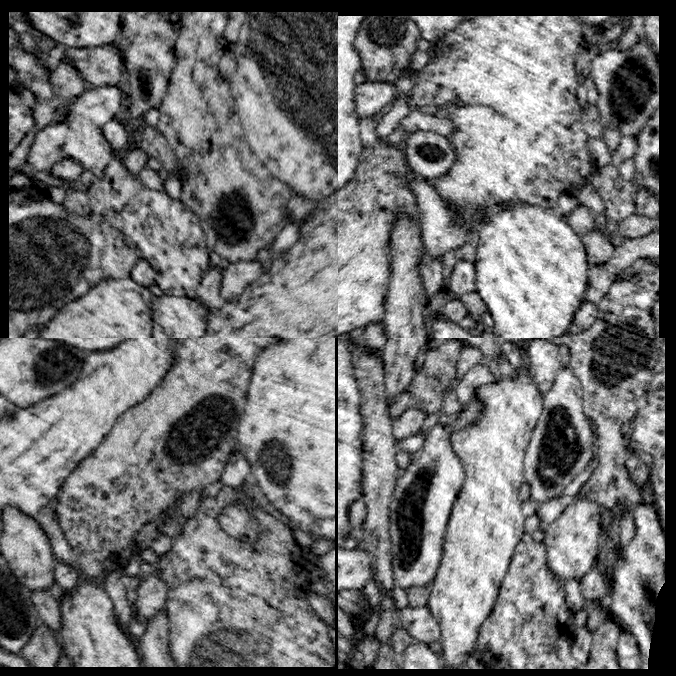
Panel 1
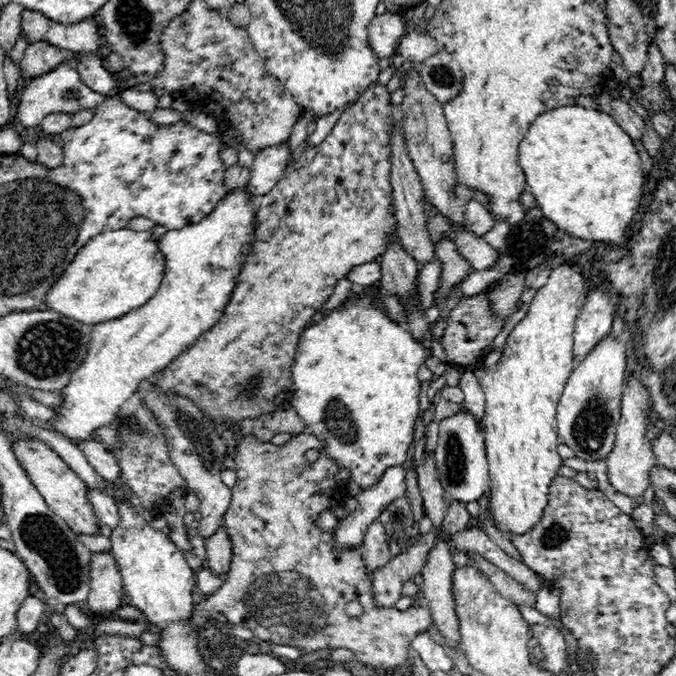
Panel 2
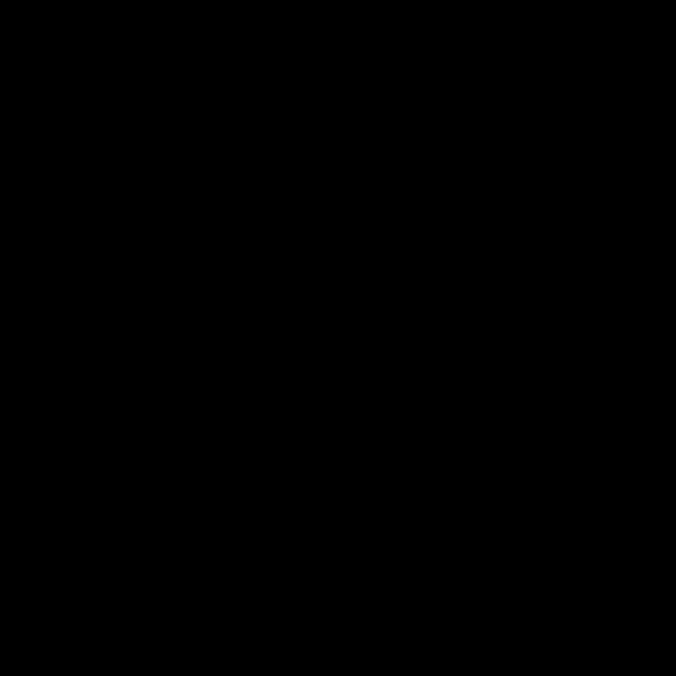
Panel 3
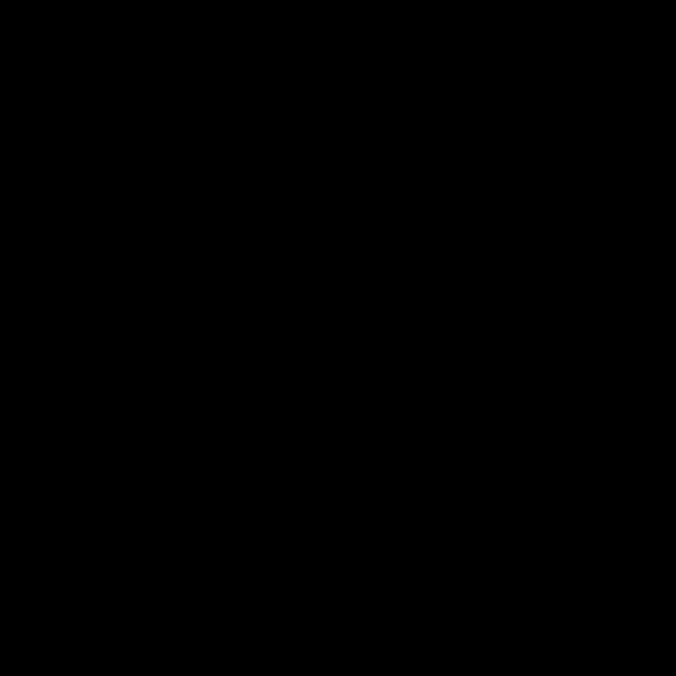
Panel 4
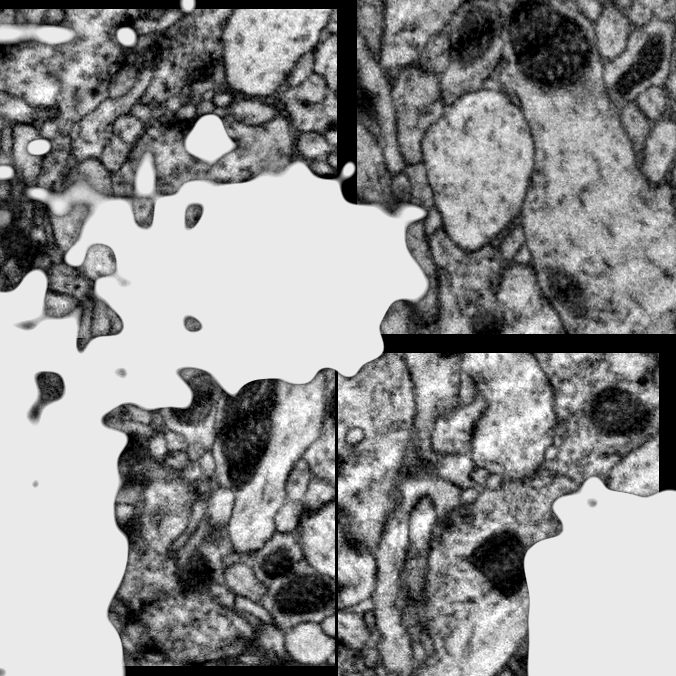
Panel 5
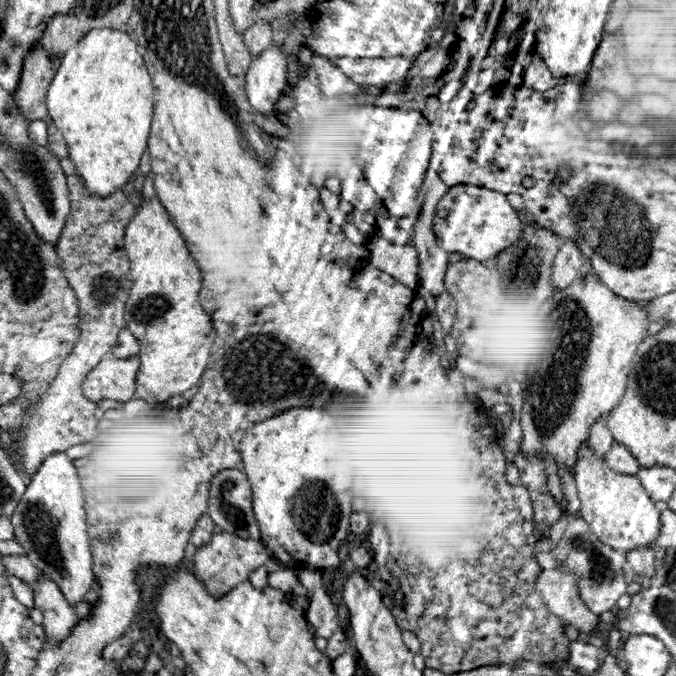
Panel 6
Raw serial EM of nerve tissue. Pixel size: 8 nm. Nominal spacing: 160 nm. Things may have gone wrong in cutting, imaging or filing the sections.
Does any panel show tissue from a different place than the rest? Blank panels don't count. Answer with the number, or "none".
none

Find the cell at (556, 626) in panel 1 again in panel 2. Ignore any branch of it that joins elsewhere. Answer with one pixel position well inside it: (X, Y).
(591, 550)

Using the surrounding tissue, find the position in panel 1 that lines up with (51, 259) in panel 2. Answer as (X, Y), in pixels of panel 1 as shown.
(70, 293)

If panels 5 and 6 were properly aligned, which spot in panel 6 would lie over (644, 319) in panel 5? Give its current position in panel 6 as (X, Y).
(266, 295)

